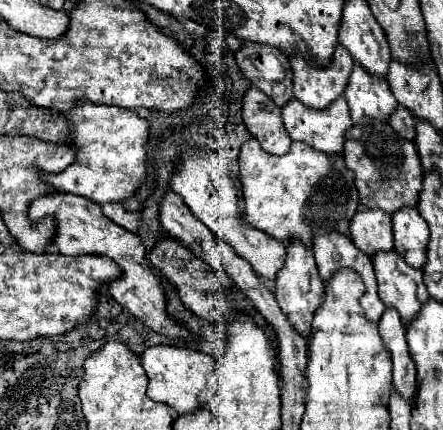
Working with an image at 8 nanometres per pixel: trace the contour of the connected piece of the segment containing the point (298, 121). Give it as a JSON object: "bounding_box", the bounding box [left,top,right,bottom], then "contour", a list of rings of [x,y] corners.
{"bounding_box":[281,96,353,152],"contour":[[[339,96],[335,102],[331,102],[327,108],[323,110],[311,110],[307,108],[305,104],[301,104],[297,98],[289,100],[283,108],[281,108],[281,114],[283,114],[283,124],[285,124],[285,130],[289,132],[289,136],[293,140],[301,140],[301,142],[307,142],[311,144],[313,148],[321,150],[321,152],[341,152],[343,150],[343,136],[345,136],[345,130],[349,130],[349,126],[353,126],[351,122],[351,116],[349,116],[349,106],[345,104],[345,98]]]}

